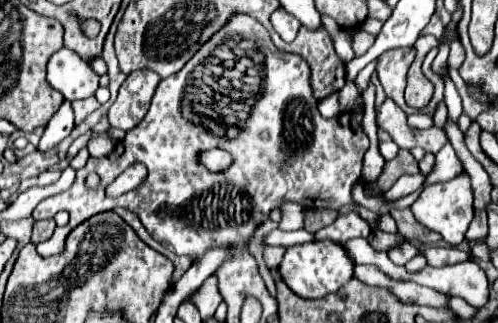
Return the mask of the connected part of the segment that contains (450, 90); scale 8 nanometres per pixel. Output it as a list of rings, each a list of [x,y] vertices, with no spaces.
[[[445,76],[445,104],[447,104],[447,108],[449,108],[449,118],[451,118],[453,122],[457,122],[463,106],[461,106],[459,92],[457,92],[457,88],[455,88],[455,84],[451,82],[449,76]]]

